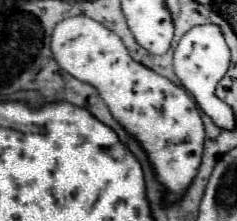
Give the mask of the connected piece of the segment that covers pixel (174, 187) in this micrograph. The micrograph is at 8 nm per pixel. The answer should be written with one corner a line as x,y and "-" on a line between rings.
88,16
66,18
54,28
52,54
64,72
92,84
100,92
112,116
148,152
158,180
168,190
168,200
178,200
198,172
204,146
202,118
188,92
168,78
134,62
124,42
112,30

